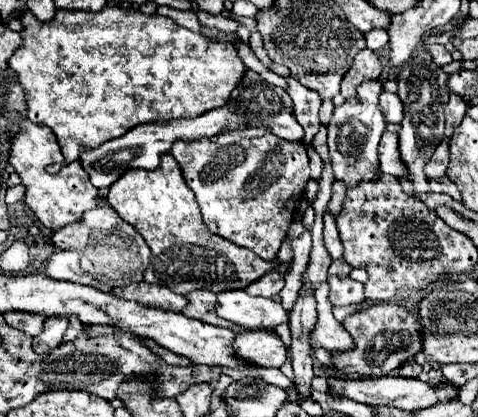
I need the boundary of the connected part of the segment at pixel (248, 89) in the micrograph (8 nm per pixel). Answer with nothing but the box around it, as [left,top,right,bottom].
[81,70,303,190]

